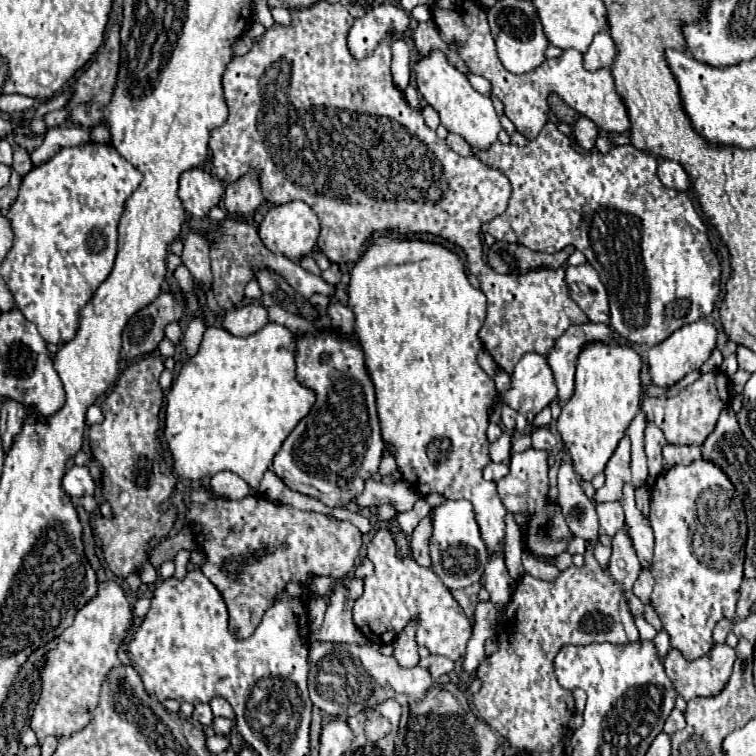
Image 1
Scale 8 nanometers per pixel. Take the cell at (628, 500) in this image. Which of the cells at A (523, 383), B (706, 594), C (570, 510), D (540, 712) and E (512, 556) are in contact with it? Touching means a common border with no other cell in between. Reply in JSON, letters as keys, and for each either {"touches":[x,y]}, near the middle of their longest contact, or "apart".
{"A":"apart","B":{"touches":[653,540]},"C":"apart","D":{"touches":[633,547]},"E":"apart"}

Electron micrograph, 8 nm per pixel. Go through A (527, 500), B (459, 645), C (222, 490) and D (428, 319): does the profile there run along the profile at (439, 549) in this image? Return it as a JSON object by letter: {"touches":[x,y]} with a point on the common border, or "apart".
{"A":"apart","B":{"touches":[440,579]},"C":"apart","D":{"touches":[476,521]}}

